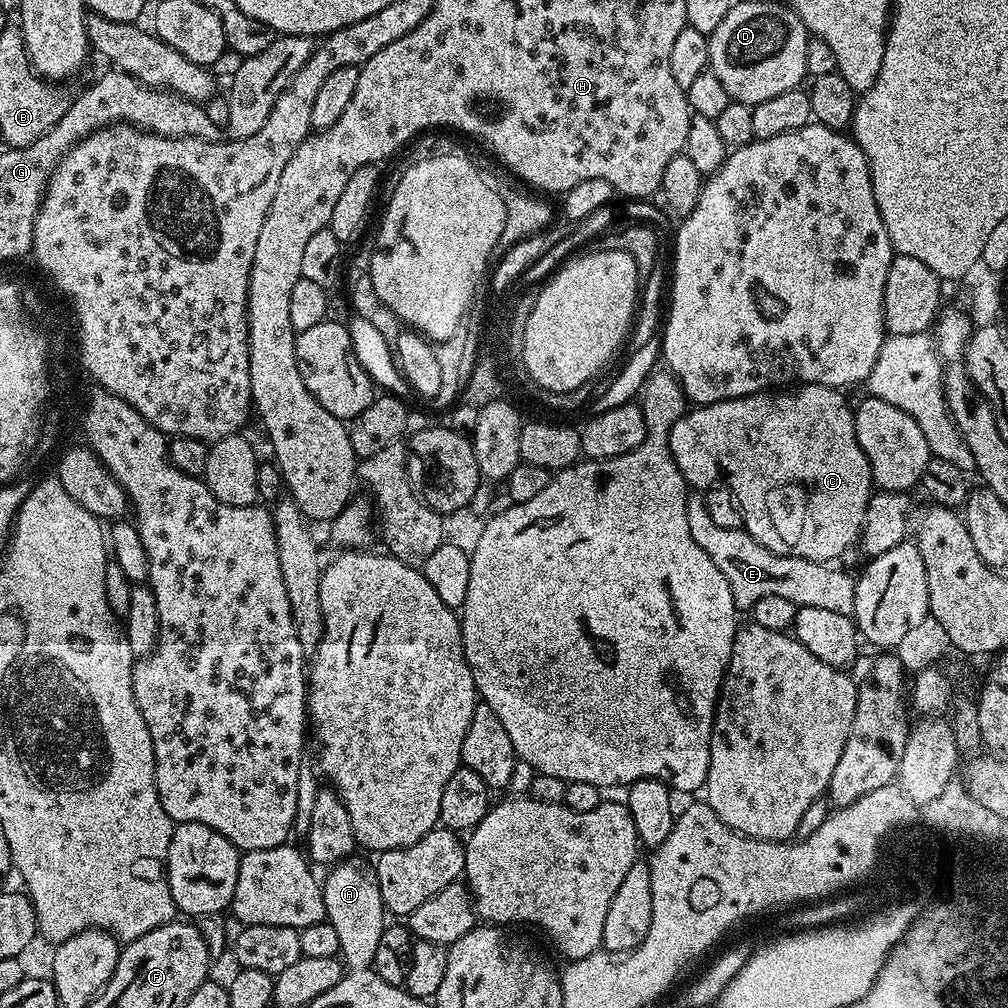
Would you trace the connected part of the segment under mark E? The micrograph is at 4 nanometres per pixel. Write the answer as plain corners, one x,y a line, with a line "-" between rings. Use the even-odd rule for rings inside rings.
689,495
686,506
686,522
690,522
690,534
702,551
722,570
730,590
734,594
737,609
750,610
758,598
790,598
799,607
822,606
825,610
838,610
838,614
851,616
854,610
855,579
844,572
835,572
827,563
806,558
780,556
762,546
744,528
726,530
716,525
706,510
703,495

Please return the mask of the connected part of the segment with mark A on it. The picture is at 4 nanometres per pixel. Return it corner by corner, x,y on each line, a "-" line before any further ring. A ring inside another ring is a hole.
349,858
340,861
344,865
342,868
339,864
333,864
327,869
326,874
332,877
329,880
323,877
322,884
328,887
328,902
326,906
326,916
328,923
336,920
334,926
335,932
338,933
338,942
340,943
340,956
346,965
347,976
376,976
376,971
370,967
370,961
374,958
374,950
378,950
376,936
382,938
386,927
386,909
382,902
382,894
376,896
378,882
372,884
373,874
368,874
374,870
371,863
366,862
363,868
360,865
364,860
360,858

